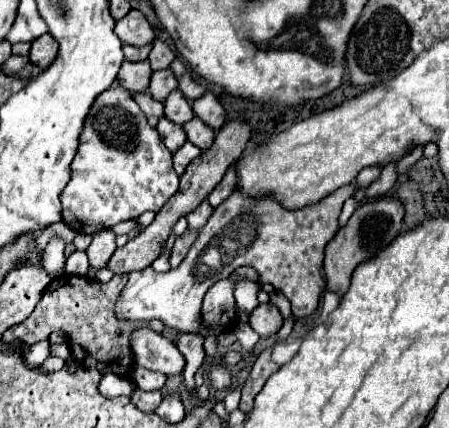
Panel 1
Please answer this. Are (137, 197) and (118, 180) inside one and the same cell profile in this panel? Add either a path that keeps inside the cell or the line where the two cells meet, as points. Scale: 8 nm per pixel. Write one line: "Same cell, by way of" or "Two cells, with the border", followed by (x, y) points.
Same cell, by way of (128, 192)

